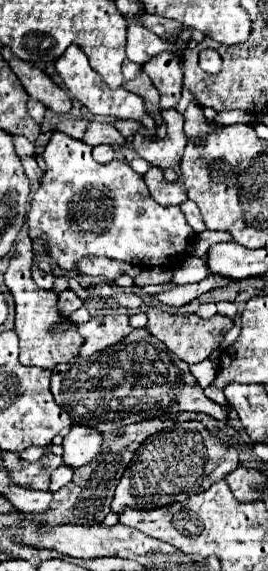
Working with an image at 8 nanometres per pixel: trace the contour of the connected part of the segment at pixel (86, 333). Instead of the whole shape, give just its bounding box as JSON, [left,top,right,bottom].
[71,306,133,356]

